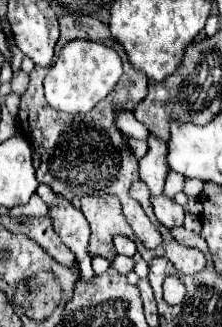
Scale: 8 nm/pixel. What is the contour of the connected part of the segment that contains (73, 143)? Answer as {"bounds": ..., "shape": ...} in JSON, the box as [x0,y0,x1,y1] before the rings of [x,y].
{"bounds":[19,16,161,248],"shape":[[[61,16],[59,18],[59,28],[61,28],[61,38],[59,42],[67,42],[73,38],[87,38],[93,42],[103,42],[111,48],[115,48],[125,64],[121,80],[115,84],[113,92],[91,110],[91,114],[79,116],[79,114],[63,114],[57,110],[51,110],[47,106],[45,96],[43,96],[43,78],[47,74],[47,68],[35,66],[31,72],[31,84],[27,92],[21,96],[21,110],[19,110],[19,124],[21,130],[25,132],[25,138],[31,142],[33,152],[41,156],[39,168],[37,168],[37,180],[53,188],[57,194],[65,194],[67,200],[81,198],[85,194],[117,194],[121,204],[125,206],[123,214],[127,222],[131,222],[133,232],[139,236],[139,240],[147,248],[155,248],[161,242],[161,234],[157,226],[147,218],[139,202],[135,202],[129,196],[129,188],[133,180],[139,178],[139,164],[129,150],[129,146],[123,140],[123,134],[115,126],[115,108],[127,108],[133,110],[135,104],[139,104],[147,96],[147,76],[141,70],[135,70],[123,50],[123,46],[111,36],[109,28],[105,22],[93,16]]]}

